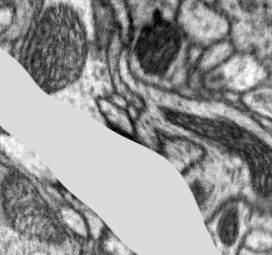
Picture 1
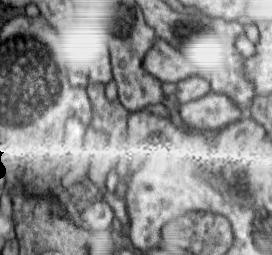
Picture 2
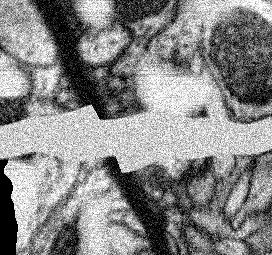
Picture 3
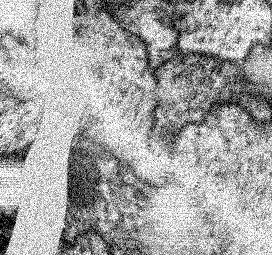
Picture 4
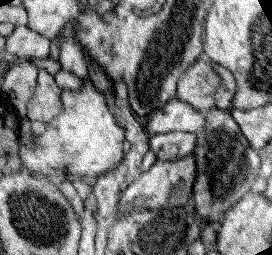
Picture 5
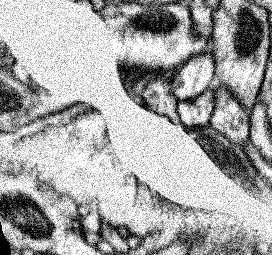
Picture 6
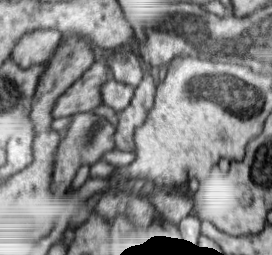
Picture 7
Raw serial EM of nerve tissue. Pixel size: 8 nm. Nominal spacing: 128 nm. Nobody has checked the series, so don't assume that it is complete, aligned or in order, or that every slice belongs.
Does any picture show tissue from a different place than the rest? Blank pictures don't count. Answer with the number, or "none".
4

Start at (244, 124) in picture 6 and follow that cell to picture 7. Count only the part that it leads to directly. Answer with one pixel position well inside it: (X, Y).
(80, 98)

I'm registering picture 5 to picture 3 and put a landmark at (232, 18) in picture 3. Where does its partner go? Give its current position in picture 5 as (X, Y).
(73, 240)

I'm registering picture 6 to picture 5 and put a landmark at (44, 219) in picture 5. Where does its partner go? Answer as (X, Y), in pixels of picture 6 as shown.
(1, 118)

